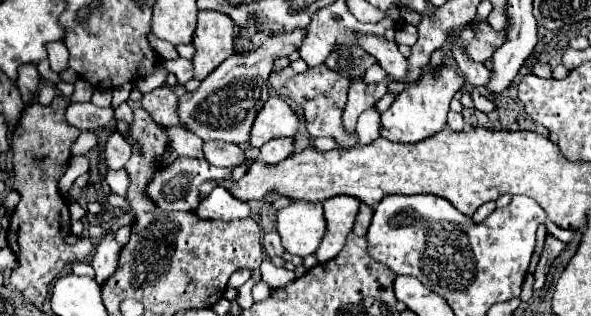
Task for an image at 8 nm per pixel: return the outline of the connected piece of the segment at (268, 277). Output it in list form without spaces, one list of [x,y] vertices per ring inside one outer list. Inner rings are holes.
[[[264,261],[264,263],[260,265],[260,273],[262,273],[262,281],[264,281],[266,285],[270,285],[270,289],[280,289],[280,287],[284,287],[286,283],[290,283],[290,281],[294,279],[292,271],[274,267],[272,261]]]

